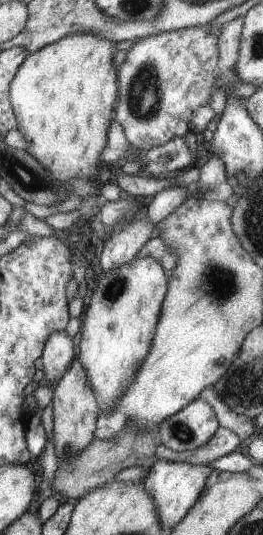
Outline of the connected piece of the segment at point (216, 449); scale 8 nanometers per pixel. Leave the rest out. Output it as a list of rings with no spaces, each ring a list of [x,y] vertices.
[[[226,427],[219,428],[216,434],[204,445],[193,452],[177,453],[166,448],[157,437],[157,460],[188,461],[190,464],[212,464],[220,456],[240,449],[241,438]]]

